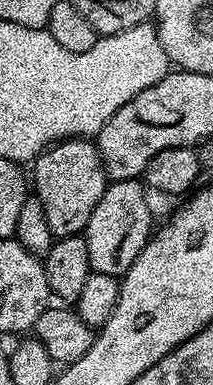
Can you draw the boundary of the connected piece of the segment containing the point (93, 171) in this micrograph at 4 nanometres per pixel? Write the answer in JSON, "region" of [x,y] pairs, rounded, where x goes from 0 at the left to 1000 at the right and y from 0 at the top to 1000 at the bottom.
{"region":[[[305,358],[225,382],[164,413],[150,436],[141,462],[160,475],[160,509],[197,530],[197,551],[216,551],[249,621],[390,610],[394,595],[423,582],[423,561],[441,561],[441,540],[460,540],[460,519],[479,519],[498,481],[488,429],[446,366]]]}

